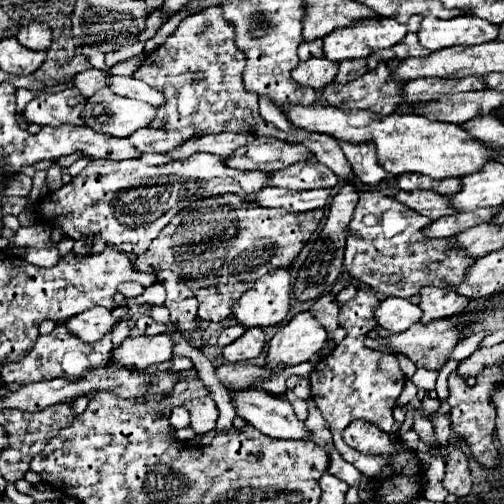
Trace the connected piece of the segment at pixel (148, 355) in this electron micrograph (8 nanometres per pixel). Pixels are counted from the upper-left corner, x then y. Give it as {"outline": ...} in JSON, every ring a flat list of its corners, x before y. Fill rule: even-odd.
{"outline":[[167,333,127,337,119,347,113,347,109,361,135,369,153,369,173,357,173,341]]}

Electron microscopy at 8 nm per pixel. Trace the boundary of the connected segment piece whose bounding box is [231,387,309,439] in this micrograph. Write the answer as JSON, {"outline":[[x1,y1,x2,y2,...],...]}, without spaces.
{"outline":[[241,389,231,399,237,417,251,423,263,435,279,439,307,439,309,431,303,421,293,413,293,407,279,395,267,395,267,391]]}

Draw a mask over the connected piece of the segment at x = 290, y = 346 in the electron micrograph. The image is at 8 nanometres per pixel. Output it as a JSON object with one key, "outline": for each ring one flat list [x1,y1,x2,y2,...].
{"outline":[[301,311,269,341,269,355,265,363,275,367,279,363,297,365,309,361,323,347,325,339,327,331,311,315,311,311]]}

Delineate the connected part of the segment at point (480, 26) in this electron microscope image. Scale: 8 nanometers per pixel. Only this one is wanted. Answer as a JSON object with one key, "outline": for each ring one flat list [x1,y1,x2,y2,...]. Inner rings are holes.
{"outline":[[461,15,453,19,423,17,417,37,419,43,429,51,453,45,479,45,497,37,497,25,471,15]]}

